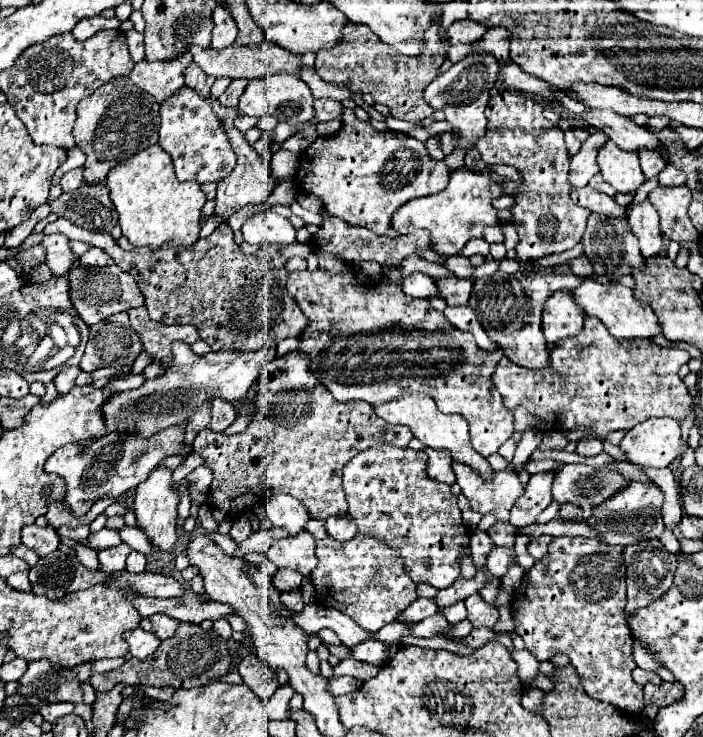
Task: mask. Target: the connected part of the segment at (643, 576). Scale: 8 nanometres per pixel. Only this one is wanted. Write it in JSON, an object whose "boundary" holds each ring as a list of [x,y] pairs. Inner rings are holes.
{"boundary":[[[642,540],[638,544],[624,548],[624,564],[626,564],[626,588],[628,588],[628,604],[626,604],[626,620],[632,614],[654,600],[658,600],[670,586],[676,572],[676,556],[670,554],[660,540]]]}

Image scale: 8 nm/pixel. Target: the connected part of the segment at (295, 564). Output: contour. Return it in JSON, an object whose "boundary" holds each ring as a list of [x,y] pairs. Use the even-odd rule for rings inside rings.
{"boundary":[[[300,532],[300,536],[276,540],[268,556],[278,568],[292,568],[302,576],[308,576],[312,574],[318,562],[314,554],[314,546],[316,546],[314,538],[308,532]]]}

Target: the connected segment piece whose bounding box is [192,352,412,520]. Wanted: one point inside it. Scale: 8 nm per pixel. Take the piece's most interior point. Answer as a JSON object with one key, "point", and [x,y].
{"point":[300,439]}

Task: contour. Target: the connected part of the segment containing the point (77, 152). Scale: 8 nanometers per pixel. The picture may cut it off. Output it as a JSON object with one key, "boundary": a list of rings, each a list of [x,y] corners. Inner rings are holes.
{"boundary":[[[74,146],[74,148],[71,148],[67,152],[67,160],[59,167],[56,174],[54,174],[51,181],[52,185],[58,184],[61,176],[63,176],[69,170],[83,166],[86,161],[86,155],[77,146]]]}

